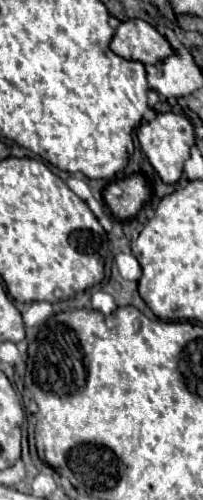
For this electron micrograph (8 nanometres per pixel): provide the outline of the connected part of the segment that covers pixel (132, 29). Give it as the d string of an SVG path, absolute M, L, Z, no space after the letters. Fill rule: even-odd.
M128 19L120 23L110 41L110 49L118 57L134 59L144 65L164 61L172 53L166 37L142 19Z

